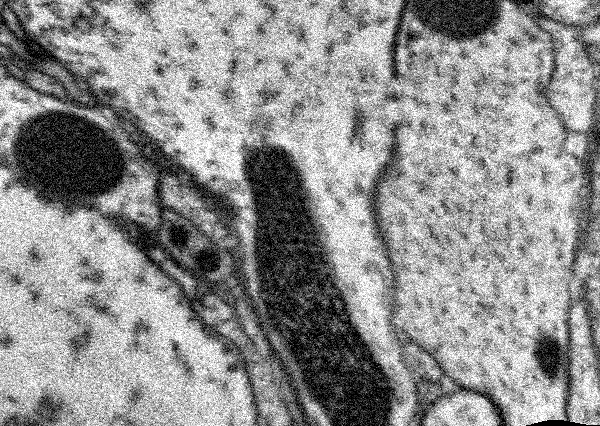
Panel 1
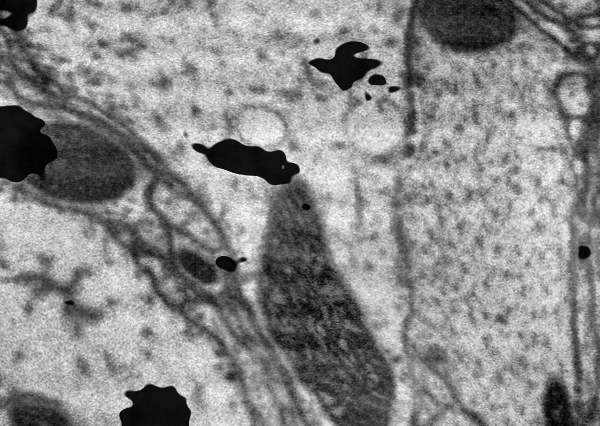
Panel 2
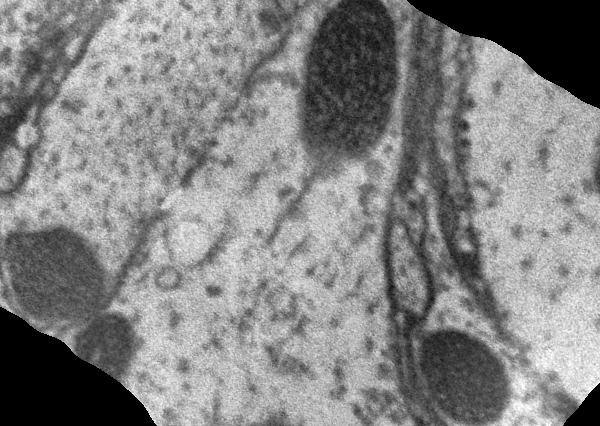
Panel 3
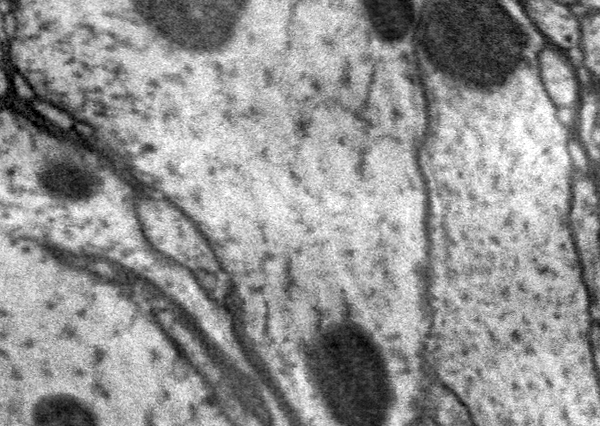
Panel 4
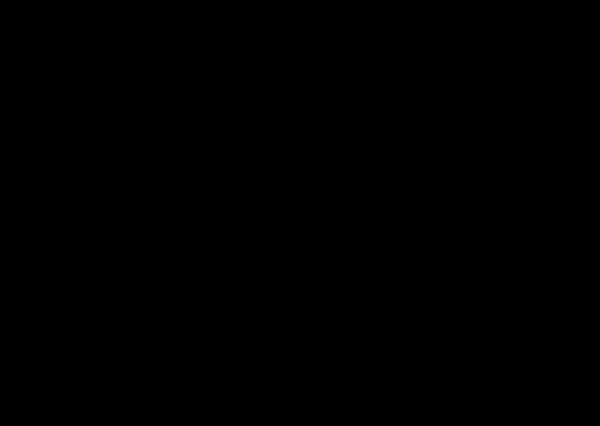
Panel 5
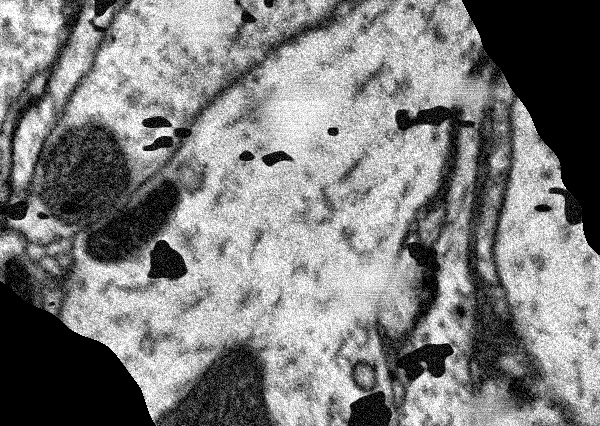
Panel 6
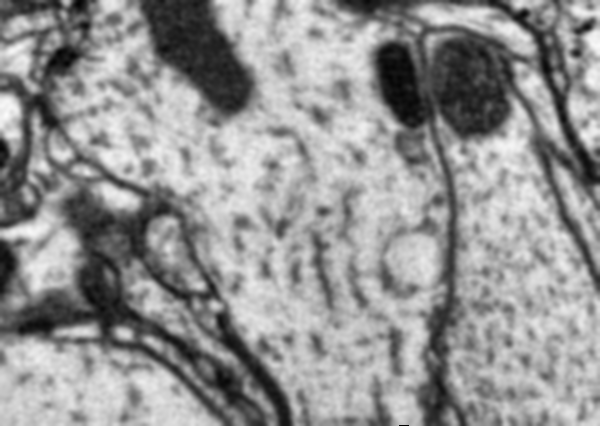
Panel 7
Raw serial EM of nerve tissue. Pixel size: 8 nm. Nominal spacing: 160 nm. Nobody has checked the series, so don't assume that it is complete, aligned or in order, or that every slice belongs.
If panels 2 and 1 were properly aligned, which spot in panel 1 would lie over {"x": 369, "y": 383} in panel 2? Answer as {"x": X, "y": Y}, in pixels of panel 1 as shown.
{"x": 370, "y": 384}

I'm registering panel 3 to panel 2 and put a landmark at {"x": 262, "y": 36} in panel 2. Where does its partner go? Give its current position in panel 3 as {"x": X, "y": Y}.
{"x": 227, "y": 376}

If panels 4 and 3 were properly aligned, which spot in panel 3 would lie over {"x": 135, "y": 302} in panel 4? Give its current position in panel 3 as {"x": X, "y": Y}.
{"x": 487, "y": 237}

